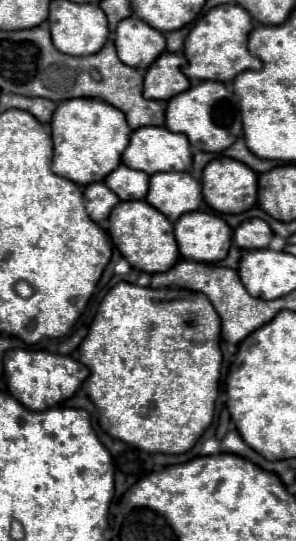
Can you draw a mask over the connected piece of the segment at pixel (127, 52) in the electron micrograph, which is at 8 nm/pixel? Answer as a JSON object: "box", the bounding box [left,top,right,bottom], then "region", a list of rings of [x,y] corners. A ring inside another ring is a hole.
{"box":[116,16,166,70],"region":[[[130,16],[116,28],[116,52],[124,64],[146,70],[166,52],[166,38],[138,16]]]}

